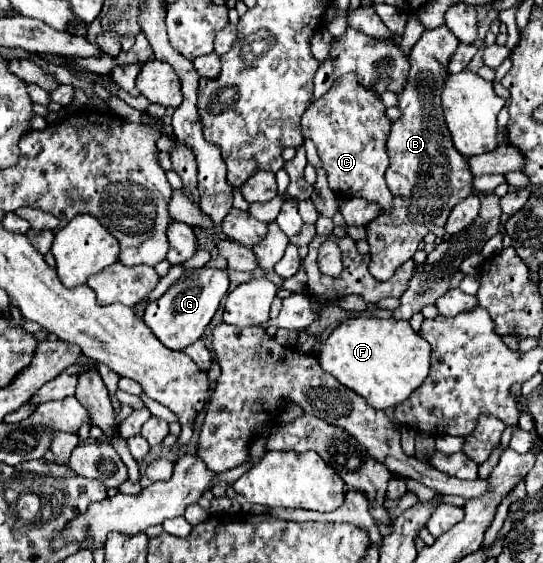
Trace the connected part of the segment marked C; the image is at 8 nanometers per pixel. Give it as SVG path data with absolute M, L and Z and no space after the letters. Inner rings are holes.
M340 78L340 82L334 82L334 86L320 100L310 104L302 116L302 132L306 138L314 140L334 194L360 196L378 202L382 210L392 206L392 194L384 182L390 126L392 122L386 118L386 108L380 98L360 88L356 78Z

